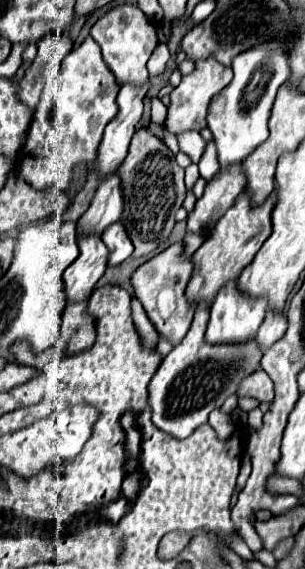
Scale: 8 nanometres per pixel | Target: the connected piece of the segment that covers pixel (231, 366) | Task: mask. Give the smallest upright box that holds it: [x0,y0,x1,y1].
[149,303,263,439]

